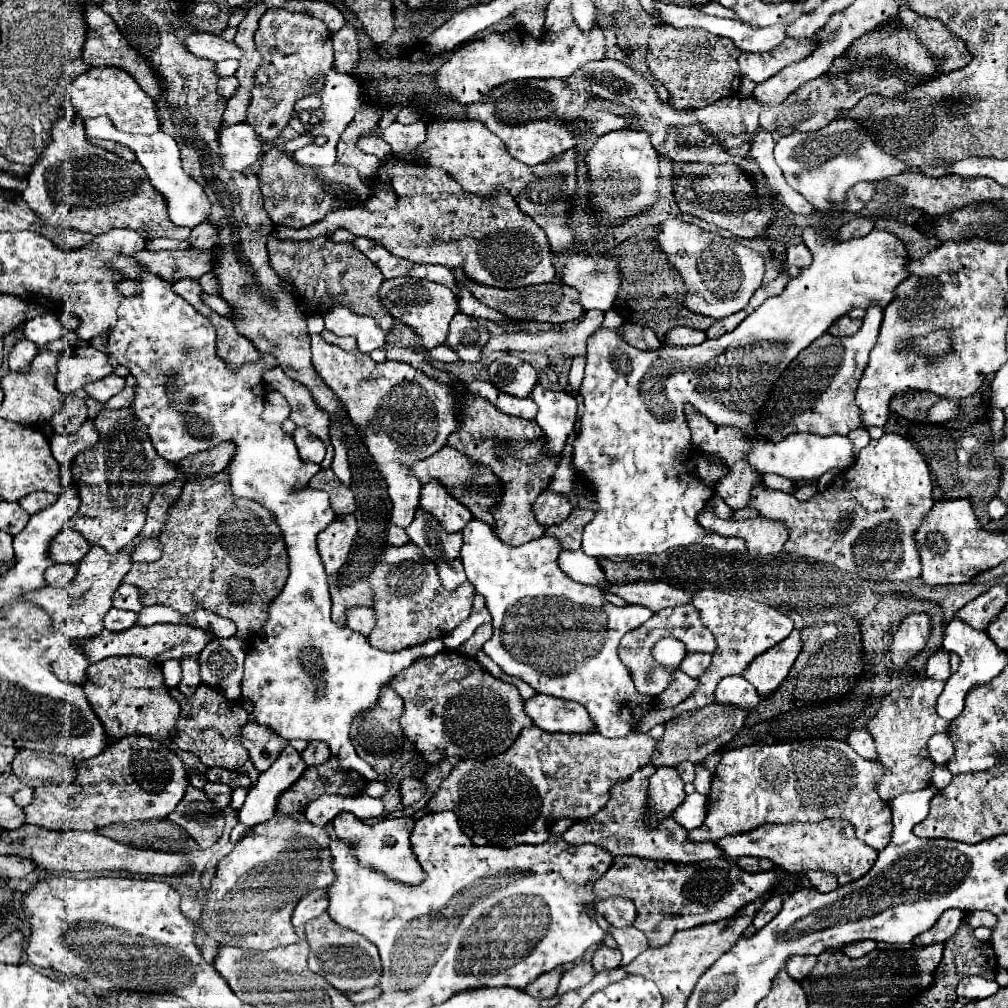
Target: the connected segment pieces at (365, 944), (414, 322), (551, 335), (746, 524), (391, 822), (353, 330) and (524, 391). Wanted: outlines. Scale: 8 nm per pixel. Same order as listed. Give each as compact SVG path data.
M326 912L306 922L306 942L310 944L310 970L324 976L336 990L362 992L364 988L370 988L370 974L382 970L378 948L368 938L332 922Z
M404 276L404 278L384 280L384 284L380 288L380 296L382 296L382 302L388 308L388 312L396 318L400 314L402 322L420 334L420 338L428 350L444 344L444 340L448 336L450 320L458 312L456 296L448 286L438 284L438 282L428 282L428 280Z
M588 310L584 318L574 328L562 328L556 332L538 332L538 334L526 334L526 332L514 332L514 334L502 334L502 336L490 336L490 342L484 346L482 358L494 358L496 352L506 350L518 350L518 352L542 352L550 360L556 360L560 356L576 356L586 352L586 338L596 332L596 328L602 324L604 312L602 310Z
M700 512L700 526L712 530L720 536L744 538L750 556L764 558L768 554L778 554L788 540L788 526L780 520L770 520L766 516L746 518L746 520L722 520L716 514Z
M340 812L334 820L334 832L342 840L350 840L354 846L364 846L366 852L356 852L356 858L362 866L376 868L380 872L386 872L390 878L400 878L404 882L420 882L420 866L416 858L412 858L412 852L408 850L408 834L414 826L414 818L402 816L402 818L386 818L372 826L364 824L350 812Z
M332 302L324 312L326 330L336 336L356 336L358 348L364 352L372 352L374 348L384 346L384 330L372 316L362 316L342 302Z
M514 354L498 356L488 366L488 374L490 374L490 384L494 384L498 390L518 396L518 398L530 396L532 388L538 382L534 366L526 360L520 360Z

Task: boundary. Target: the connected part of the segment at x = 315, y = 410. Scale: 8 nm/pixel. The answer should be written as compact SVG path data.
M268 370L268 374L264 374L264 380L266 380L266 384L270 384L270 388L278 390L288 400L290 420L296 426L306 428L318 440L322 440L324 444L330 444L330 436L328 436L330 414L326 410L320 410L320 406L316 406L310 390L306 386L288 378L284 374L284 370Z

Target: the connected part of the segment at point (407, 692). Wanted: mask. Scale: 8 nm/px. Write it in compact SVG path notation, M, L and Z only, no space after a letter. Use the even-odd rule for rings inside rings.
M442 650L432 658L420 658L392 678L390 686L404 700L400 726L426 762L442 758L490 758L508 750L522 728L532 720L522 710L522 696L516 686L490 676L474 658L460 658L454 650Z

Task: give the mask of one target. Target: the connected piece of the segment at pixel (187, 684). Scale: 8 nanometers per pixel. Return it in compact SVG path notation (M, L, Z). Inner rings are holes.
M184 658L182 664L182 682L178 690L186 696L192 696L200 686L200 672L198 672L198 658Z

